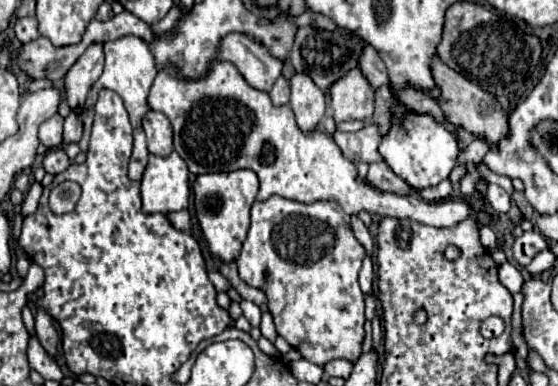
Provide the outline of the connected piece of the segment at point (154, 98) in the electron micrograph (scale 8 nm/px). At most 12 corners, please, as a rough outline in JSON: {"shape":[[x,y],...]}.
{"shape":[[233,63],[159,69],[147,103],[195,175],[253,169],[257,199],[339,201],[433,227],[491,221],[357,179]]}

